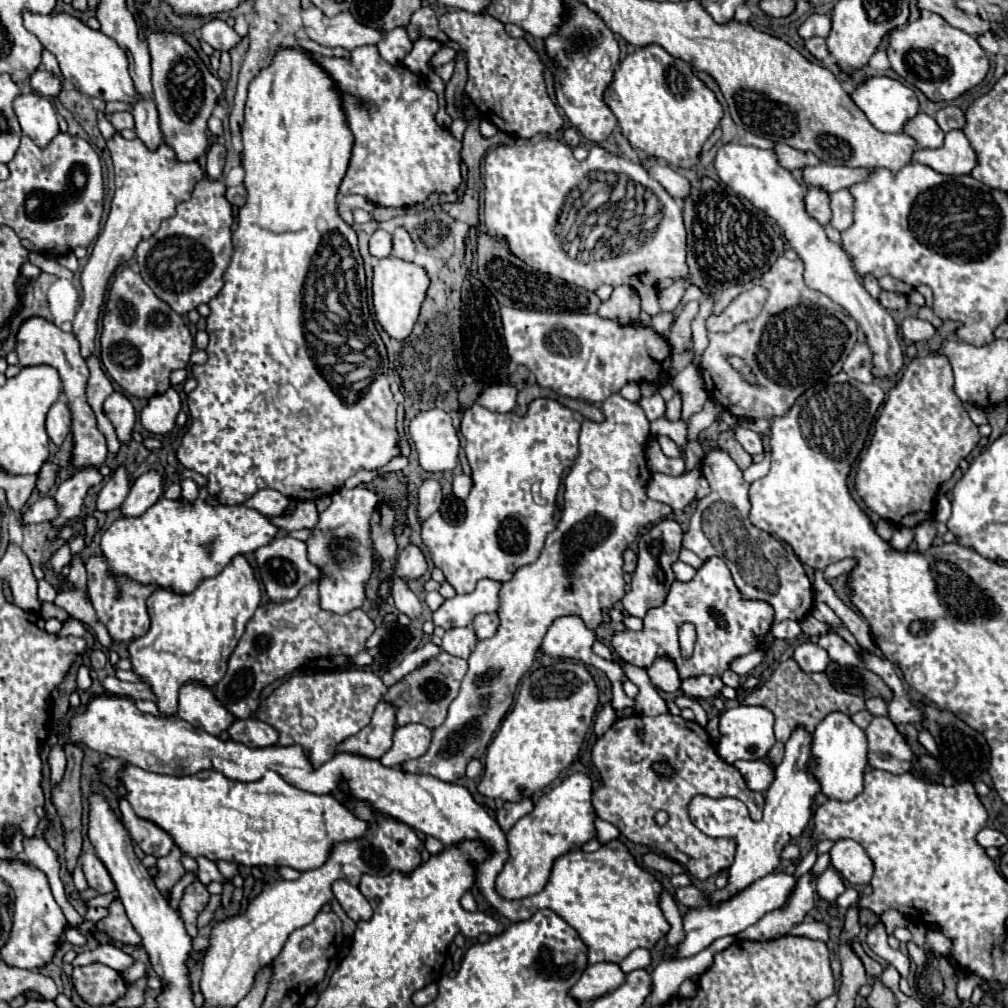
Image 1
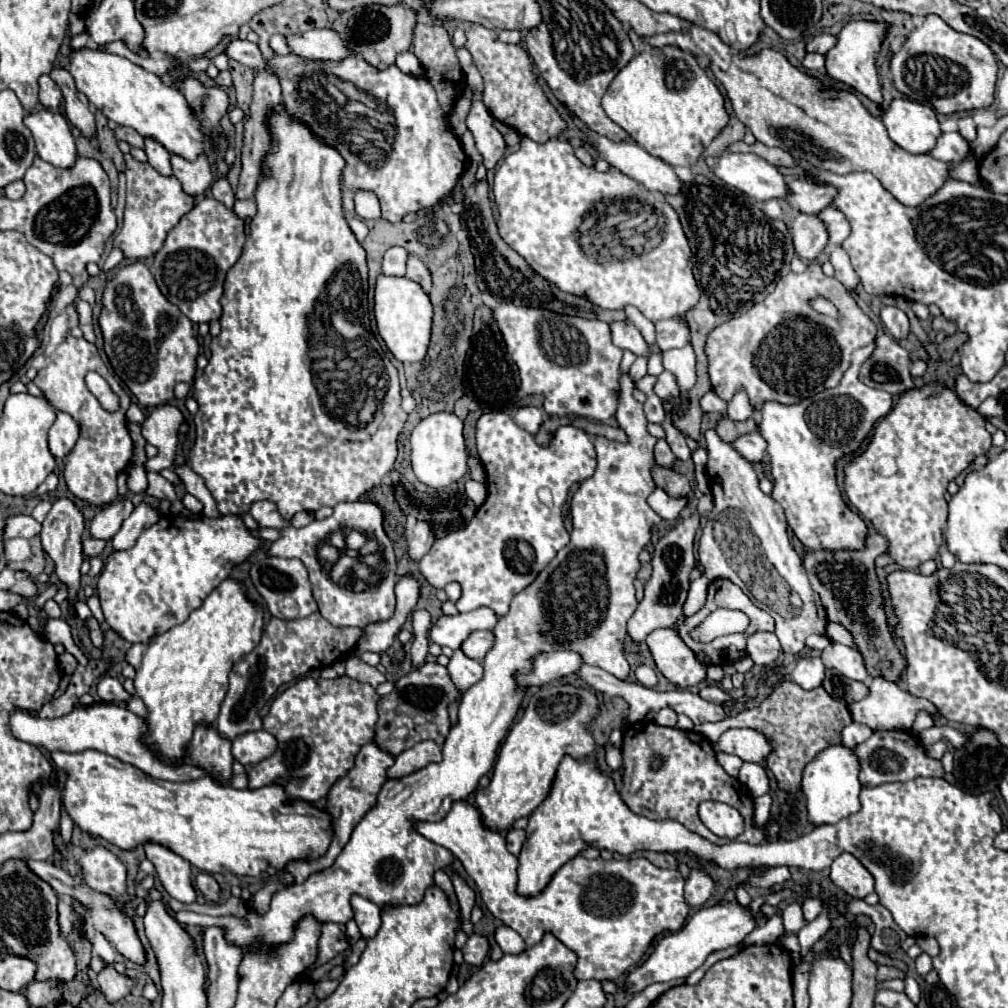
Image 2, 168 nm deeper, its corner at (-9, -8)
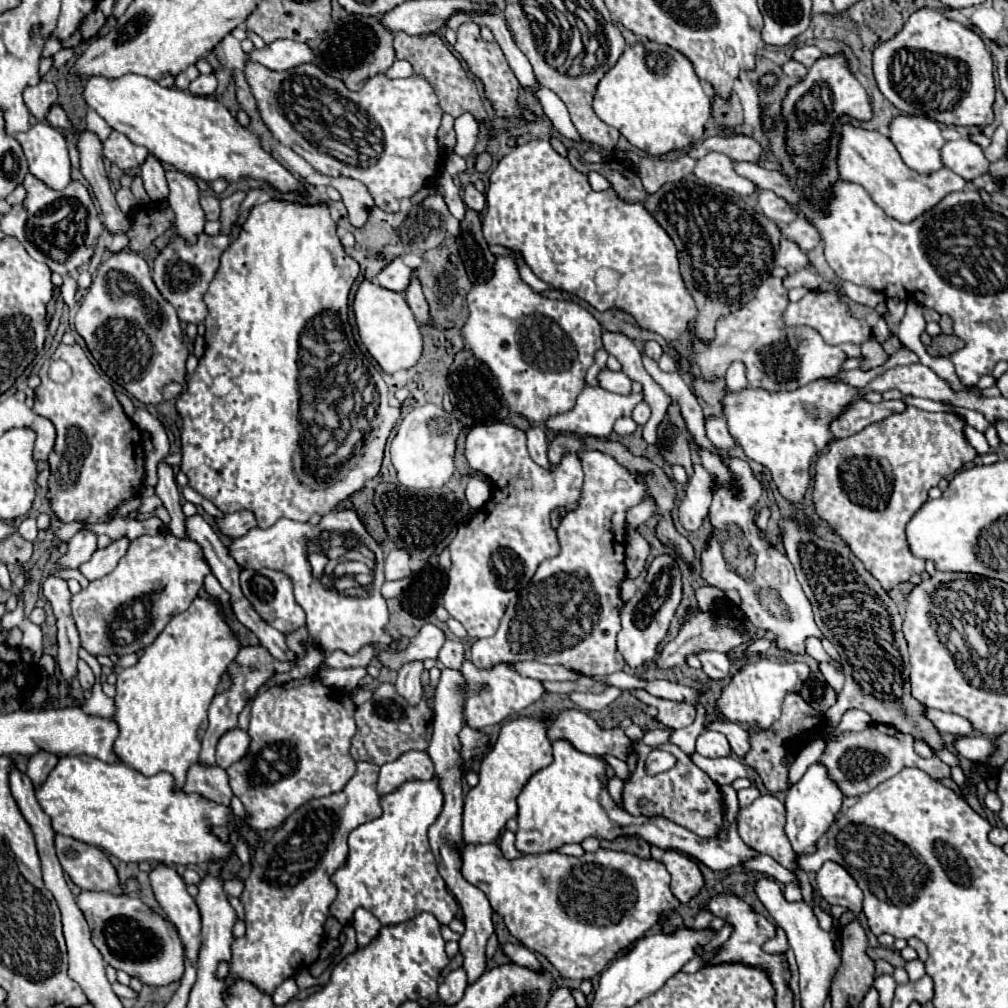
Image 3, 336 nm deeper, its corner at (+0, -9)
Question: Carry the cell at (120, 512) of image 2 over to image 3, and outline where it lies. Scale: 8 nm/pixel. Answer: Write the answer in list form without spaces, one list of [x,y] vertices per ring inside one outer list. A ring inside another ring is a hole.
[[[80,530],[70,542],[68,542],[68,552],[58,558],[58,566],[62,568],[78,568],[86,560],[92,558],[96,552],[96,534],[88,530]]]

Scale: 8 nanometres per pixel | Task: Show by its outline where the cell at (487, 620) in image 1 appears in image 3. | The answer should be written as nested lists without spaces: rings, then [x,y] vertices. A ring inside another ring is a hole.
[[[448,640],[444,642],[440,654],[438,654],[438,660],[444,664],[444,668],[452,668],[452,670],[458,670],[464,662],[464,648],[462,648],[462,642],[460,640]]]

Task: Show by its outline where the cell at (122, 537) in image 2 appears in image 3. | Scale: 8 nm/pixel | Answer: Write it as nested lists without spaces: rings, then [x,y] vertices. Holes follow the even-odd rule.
[[[126,538],[114,540],[114,542],[112,542],[108,548],[104,548],[104,550],[96,550],[94,556],[80,566],[82,576],[84,576],[86,580],[90,580],[90,582],[92,582],[92,580],[98,580],[98,578],[104,578],[106,574],[110,574],[110,572],[116,568],[116,564],[118,564],[120,558],[126,554],[126,550],[128,550],[128,540],[126,540]]]

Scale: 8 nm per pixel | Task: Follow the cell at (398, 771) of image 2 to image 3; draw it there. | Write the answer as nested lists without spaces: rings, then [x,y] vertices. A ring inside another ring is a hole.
[[[406,752],[398,760],[388,762],[380,768],[378,778],[378,794],[390,794],[402,782],[410,780],[432,780],[434,778],[434,764],[426,752]]]

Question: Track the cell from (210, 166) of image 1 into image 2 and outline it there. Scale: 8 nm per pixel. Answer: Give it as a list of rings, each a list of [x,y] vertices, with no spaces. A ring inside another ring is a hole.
[[[219,177],[219,179],[211,185],[211,195],[213,195],[217,201],[225,203],[227,207],[233,207],[233,203],[235,203],[235,193],[233,193],[227,177]]]

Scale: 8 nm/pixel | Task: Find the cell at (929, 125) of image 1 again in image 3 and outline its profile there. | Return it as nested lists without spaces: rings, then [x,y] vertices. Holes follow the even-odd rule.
[[[958,138],[958,140],[946,142],[946,146],[942,148],[942,162],[946,168],[954,170],[966,180],[974,180],[986,174],[990,166],[982,148],[974,144],[970,138]]]

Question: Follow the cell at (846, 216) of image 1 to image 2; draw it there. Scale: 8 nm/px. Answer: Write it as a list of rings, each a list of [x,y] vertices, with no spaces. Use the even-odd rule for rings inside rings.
[[[823,209],[819,213],[819,217],[827,223],[827,229],[829,229],[829,245],[837,245],[837,243],[843,243],[849,233],[851,233],[851,225],[847,221],[847,217],[843,217],[843,213],[839,213],[839,209]]]

